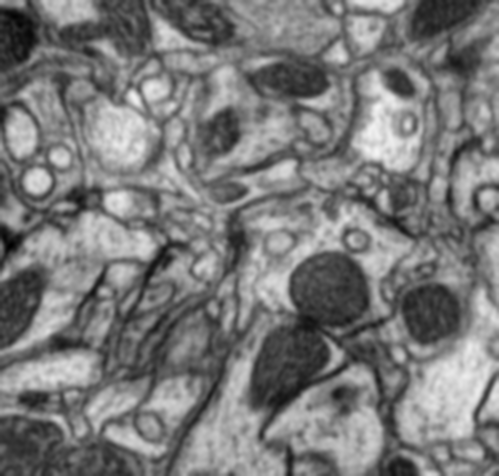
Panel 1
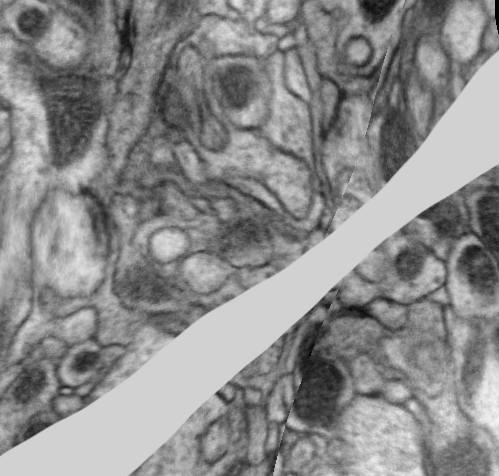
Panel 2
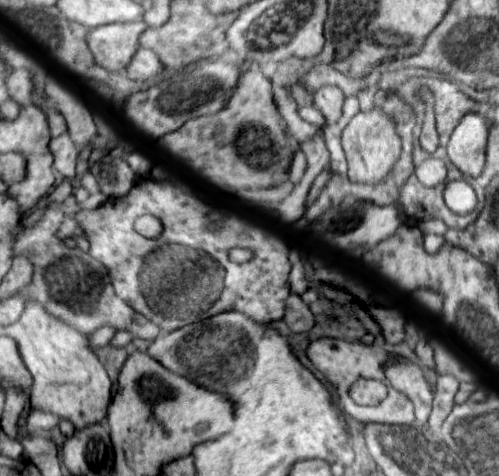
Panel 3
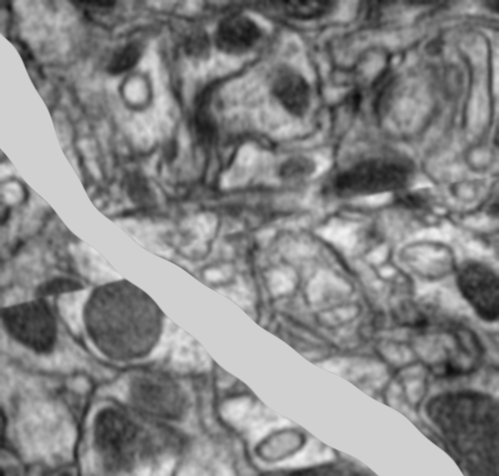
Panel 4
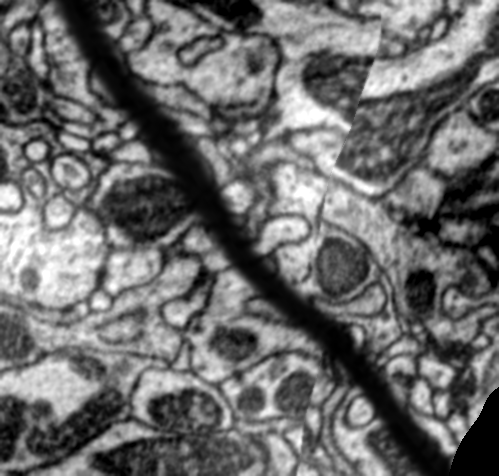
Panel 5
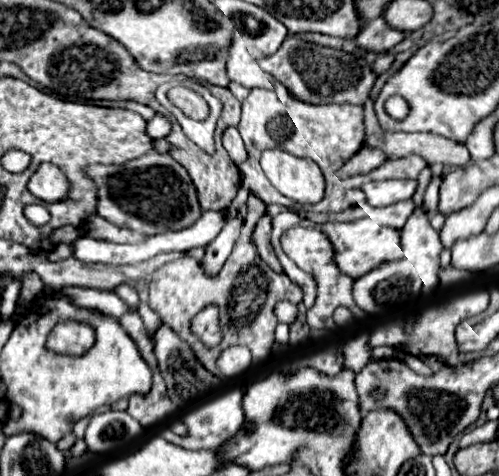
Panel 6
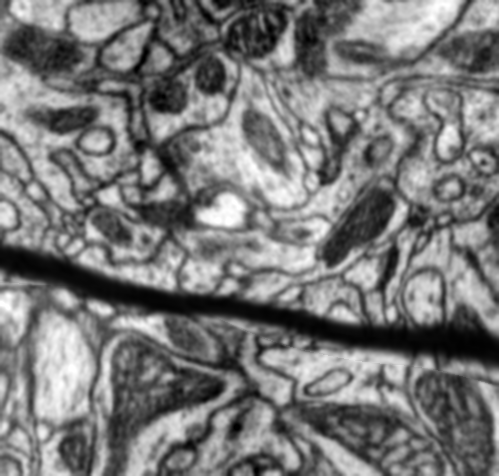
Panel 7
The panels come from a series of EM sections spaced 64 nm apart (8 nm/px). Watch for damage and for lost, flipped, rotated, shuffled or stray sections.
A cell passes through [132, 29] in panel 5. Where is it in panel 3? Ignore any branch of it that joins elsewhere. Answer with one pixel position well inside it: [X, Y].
[446, 387]

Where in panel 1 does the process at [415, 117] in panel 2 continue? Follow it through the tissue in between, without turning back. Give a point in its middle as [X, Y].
[335, 54]

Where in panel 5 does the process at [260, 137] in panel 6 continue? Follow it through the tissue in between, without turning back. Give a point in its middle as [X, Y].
[232, 342]

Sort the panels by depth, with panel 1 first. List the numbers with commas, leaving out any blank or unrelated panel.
1, 3, 4, 7, 5, 2, 6

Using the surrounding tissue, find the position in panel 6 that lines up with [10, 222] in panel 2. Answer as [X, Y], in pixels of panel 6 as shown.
[213, 467]

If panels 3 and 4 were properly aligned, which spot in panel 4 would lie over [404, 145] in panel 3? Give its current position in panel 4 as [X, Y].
[453, 115]

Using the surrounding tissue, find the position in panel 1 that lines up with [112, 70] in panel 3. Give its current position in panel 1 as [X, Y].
[369, 55]

